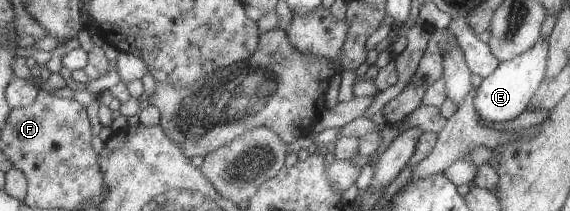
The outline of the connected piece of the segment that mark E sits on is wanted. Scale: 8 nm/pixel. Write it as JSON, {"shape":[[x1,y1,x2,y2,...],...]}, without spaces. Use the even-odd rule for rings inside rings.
{"shape":[[540,36,529,51,511,61,501,62,497,69,483,79,473,92,473,105,479,117,491,123,505,123,528,110,533,95,544,82,545,69,548,69,548,50,549,40]]}

